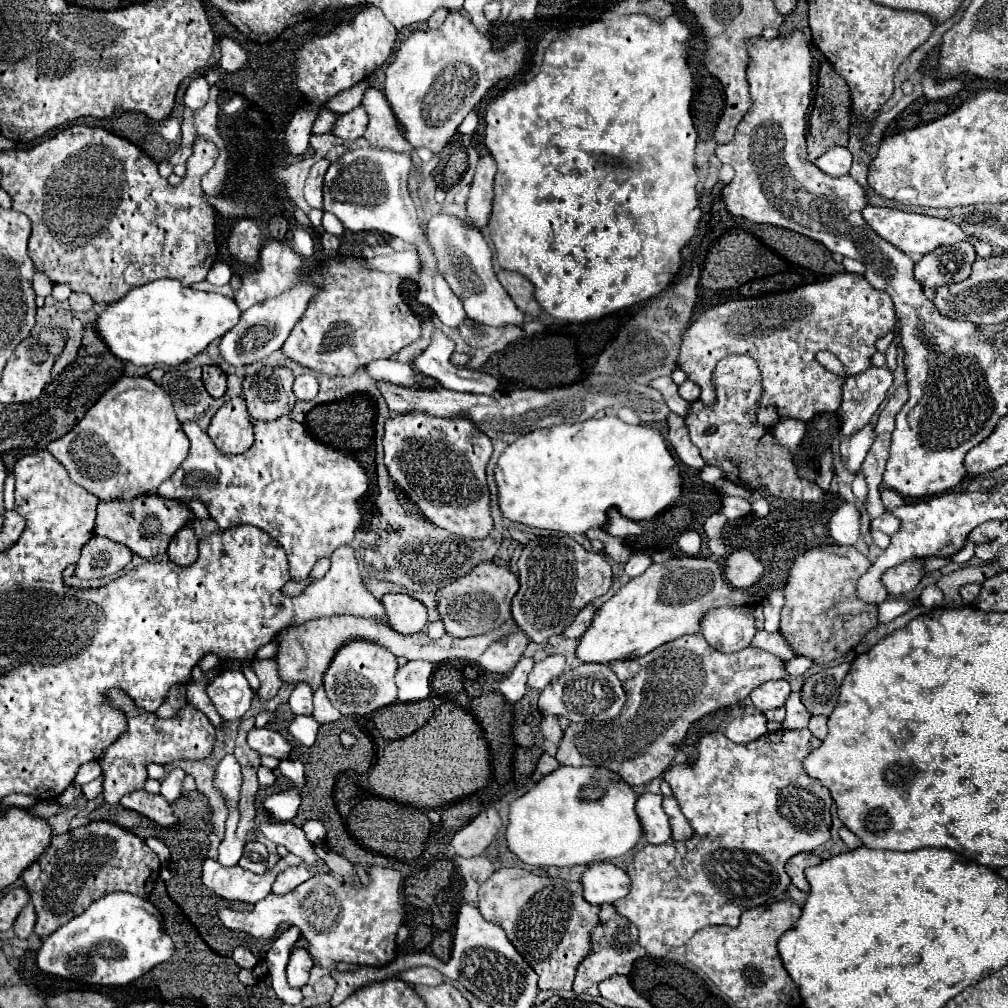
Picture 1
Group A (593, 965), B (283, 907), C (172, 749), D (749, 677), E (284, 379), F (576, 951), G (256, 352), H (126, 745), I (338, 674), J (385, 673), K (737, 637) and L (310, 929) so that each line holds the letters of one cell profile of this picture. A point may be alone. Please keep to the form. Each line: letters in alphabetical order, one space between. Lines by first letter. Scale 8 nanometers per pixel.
A
B L
C H
D
E
F
G
I J
K

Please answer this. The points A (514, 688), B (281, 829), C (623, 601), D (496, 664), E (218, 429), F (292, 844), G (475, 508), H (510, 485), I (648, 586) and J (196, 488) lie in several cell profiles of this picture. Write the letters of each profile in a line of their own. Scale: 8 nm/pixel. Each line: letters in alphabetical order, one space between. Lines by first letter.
A
B F
C I
D
E
G
H
J

